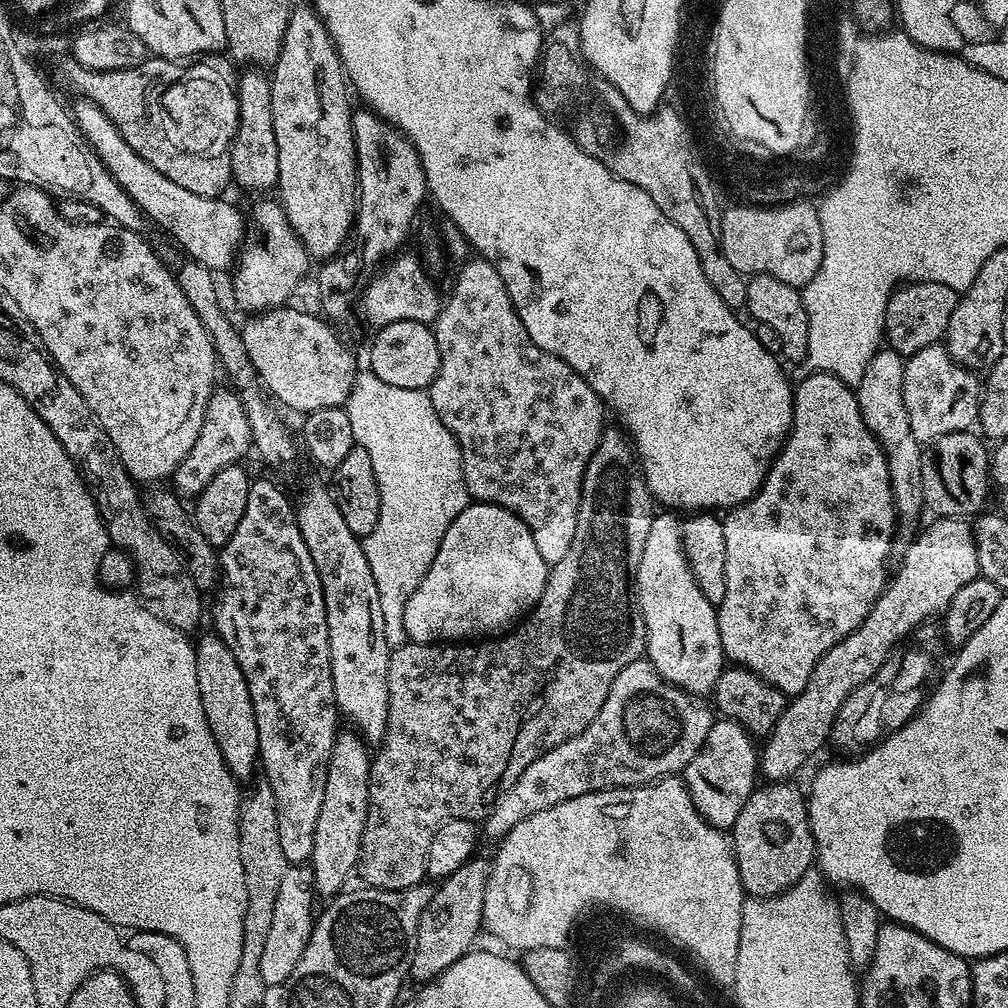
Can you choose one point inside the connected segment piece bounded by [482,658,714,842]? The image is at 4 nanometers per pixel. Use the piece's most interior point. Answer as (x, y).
(647, 729)

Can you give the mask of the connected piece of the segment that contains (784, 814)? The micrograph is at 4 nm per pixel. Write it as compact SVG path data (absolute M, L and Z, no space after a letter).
M785 781L753 789L730 829L730 843L747 895L759 898L784 892L815 863L816 843L809 828L805 793Z

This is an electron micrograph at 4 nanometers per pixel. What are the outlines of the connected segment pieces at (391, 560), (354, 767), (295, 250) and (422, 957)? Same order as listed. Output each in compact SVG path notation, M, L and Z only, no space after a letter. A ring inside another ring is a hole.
M360 370L356 373L356 381L348 395L346 407L350 414L350 426L354 429L357 445L370 454L370 463L374 465L374 478L378 478L380 521L368 536L363 537L362 543L366 562L370 562L370 574L374 574L374 582L378 585L378 598L382 605L382 622L386 622L386 642L389 649L401 648L402 645L409 643L408 635L404 629L406 602L410 602L410 594L414 594L414 590L418 590L418 582L422 582L422 578L426 578L426 570L430 570L430 562L434 562L434 554L438 554L438 546L442 542L446 530L450 530L450 522L454 522L454 518L458 518L458 514L462 514L462 510L468 507L470 503L468 487L464 481L464 471L462 470L462 454L454 434L450 434L450 430L446 430L446 426L442 426L438 414L434 414L434 406L425 389L402 390L402 386L390 386L390 382L382 382L382 378L375 376L371 370Z
M355 730L337 731L332 757L326 770L326 794L322 794L322 810L318 826L314 826L314 850L310 867L312 886L320 898L339 896L345 891L348 875L357 871L362 855L362 830L366 830L366 814L370 790L370 748Z
M285 215L264 216L260 220L260 237L249 239L234 264L232 292L245 308L245 313L255 314L270 308L287 305L296 292L300 279L308 272L310 255L300 243Z
M473 858L458 866L454 874L439 881L433 891L426 910L420 916L416 931L416 945L412 955L411 979L427 982L442 974L458 958L473 951L476 935L482 932L484 919L482 918L482 902L486 896L486 882L488 881L487 859Z

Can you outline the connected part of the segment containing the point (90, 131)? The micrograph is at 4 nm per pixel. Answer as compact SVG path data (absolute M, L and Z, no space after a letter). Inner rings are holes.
M83 98L75 102L77 104L71 105L70 111L80 133L98 154L106 170L110 170L118 186L126 190L128 197L149 221L176 239L176 244L184 251L185 257L197 260L213 270L231 269L246 240L243 214L234 205L227 204L227 199L193 194L190 190L183 189L178 182L170 182L166 174L154 170L154 166L150 166L146 158L130 150L130 142L126 142L126 138L118 134L118 126L114 126L114 122L110 122L110 118L106 118L106 114L102 114L102 110L94 106L94 102Z

